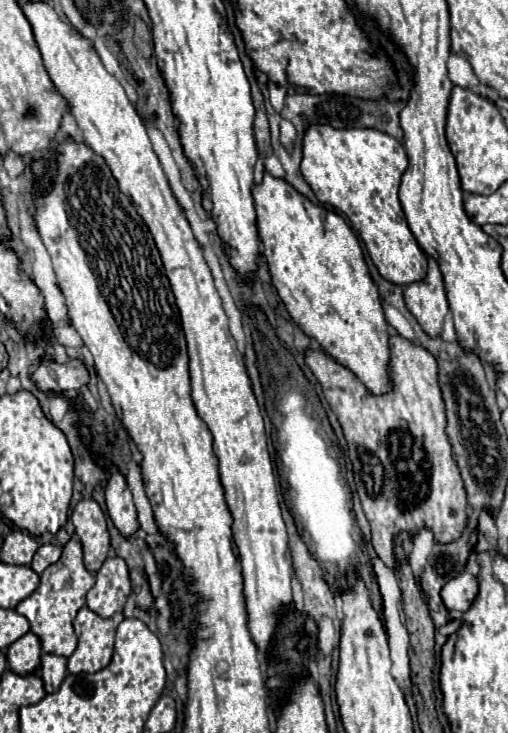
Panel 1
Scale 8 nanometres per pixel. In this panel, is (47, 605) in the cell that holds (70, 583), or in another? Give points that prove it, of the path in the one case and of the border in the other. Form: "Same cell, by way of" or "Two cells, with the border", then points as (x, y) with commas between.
Same cell, by way of (59, 594), (50, 598)

